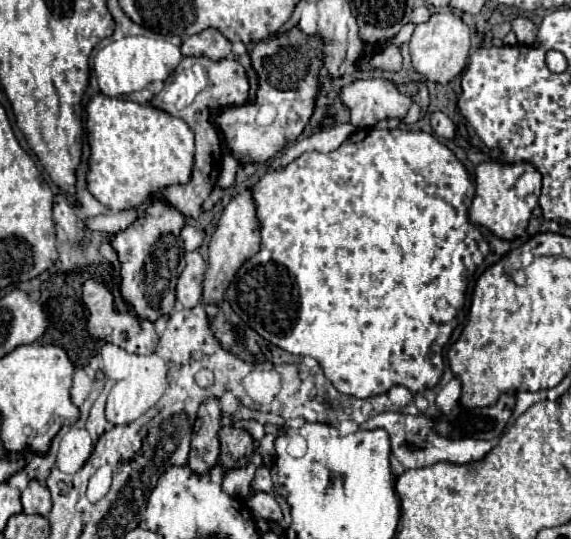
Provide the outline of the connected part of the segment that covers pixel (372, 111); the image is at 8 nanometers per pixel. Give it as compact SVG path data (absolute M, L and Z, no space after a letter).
M358 79L354 83L344 85L340 97L352 113L352 125L354 127L372 127L380 119L392 119L392 117L404 119L410 105L412 105L412 99L408 95L402 95L396 89L396 85L392 81L386 81L386 79Z

